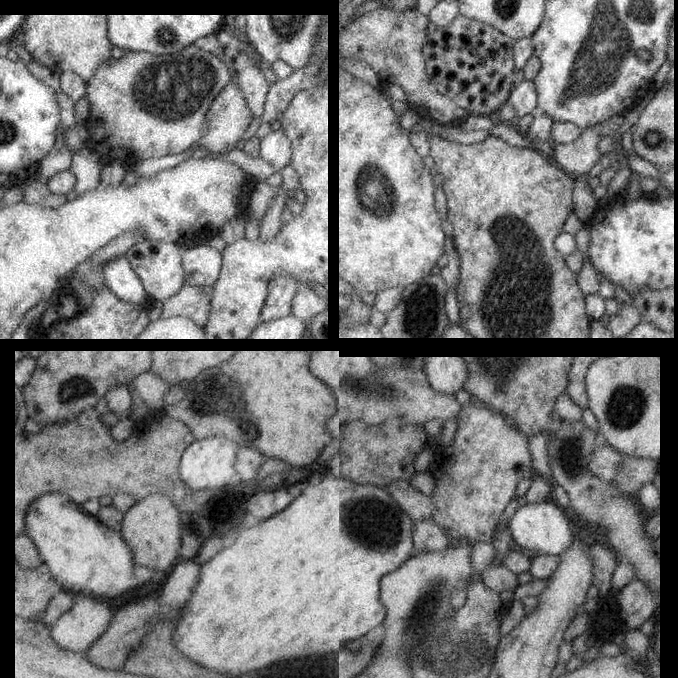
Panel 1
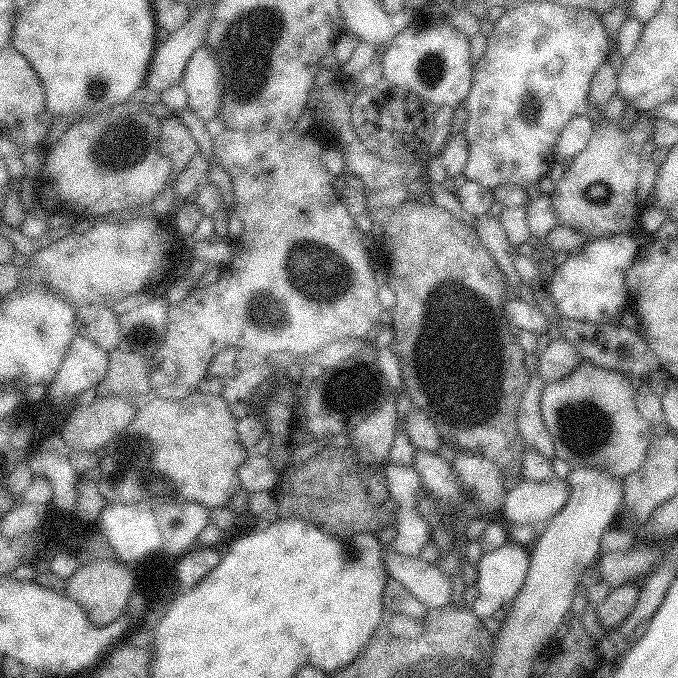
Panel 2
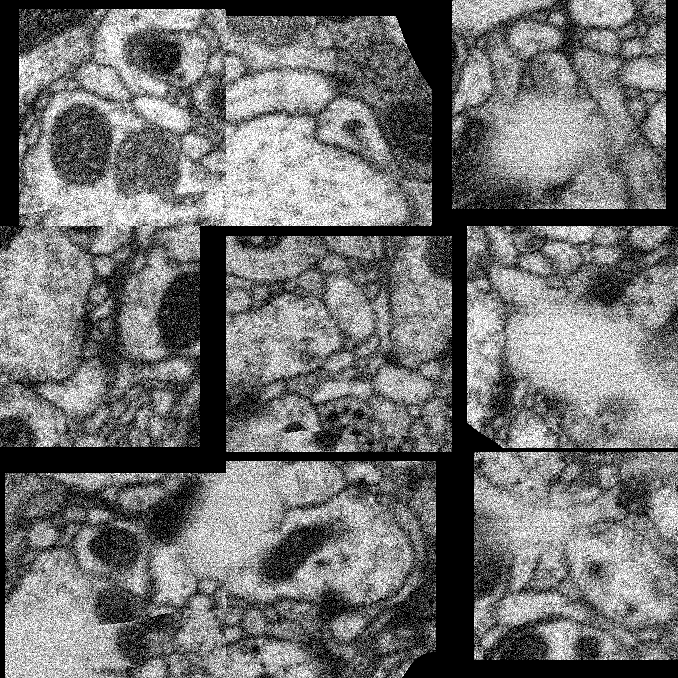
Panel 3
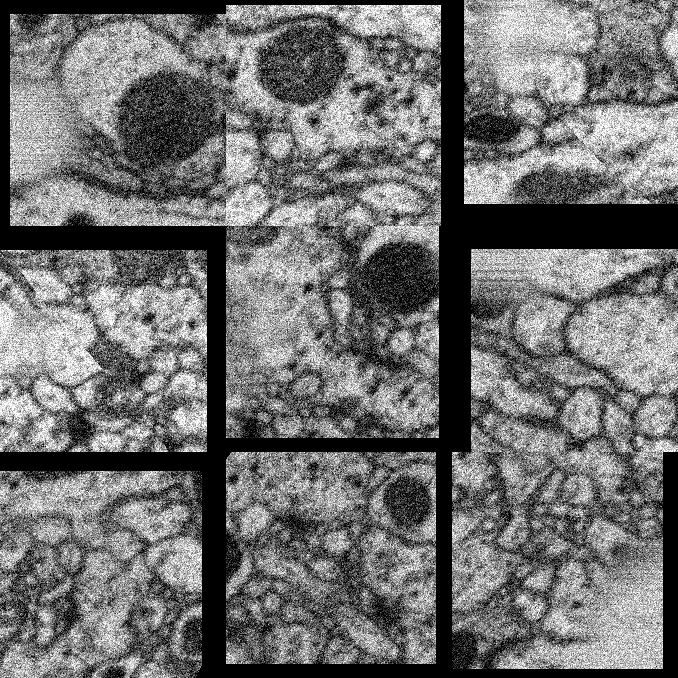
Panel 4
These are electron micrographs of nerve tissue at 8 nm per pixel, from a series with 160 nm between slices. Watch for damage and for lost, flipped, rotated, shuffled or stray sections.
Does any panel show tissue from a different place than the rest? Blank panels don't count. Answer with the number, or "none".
4

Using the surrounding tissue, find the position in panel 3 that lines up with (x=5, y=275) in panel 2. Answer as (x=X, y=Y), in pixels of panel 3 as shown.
(x=291, y=605)

